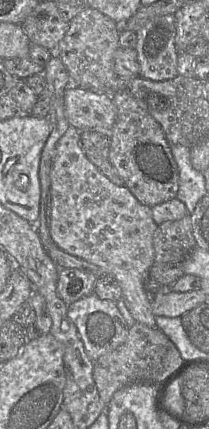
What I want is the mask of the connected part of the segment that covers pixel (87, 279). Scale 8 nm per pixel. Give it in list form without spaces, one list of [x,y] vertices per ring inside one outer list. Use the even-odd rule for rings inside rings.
[[[59,268],[57,292],[61,299],[70,305],[94,293],[97,277],[78,268]]]

